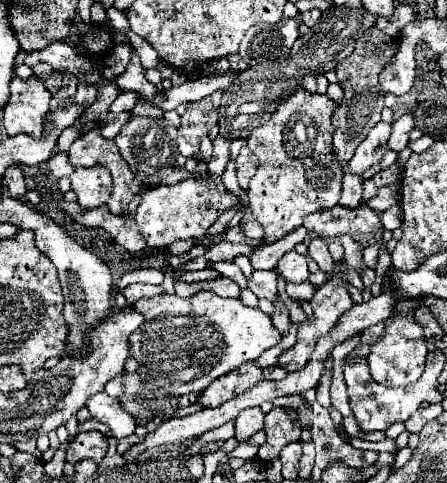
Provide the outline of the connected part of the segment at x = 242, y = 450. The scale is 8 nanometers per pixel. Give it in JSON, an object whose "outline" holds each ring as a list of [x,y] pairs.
{"outline":[[[244,442],[244,443],[239,444],[234,450],[229,452],[228,456],[230,458],[234,458],[234,457],[242,458],[245,461],[251,460],[255,458],[259,447],[260,446],[257,444]]]}

